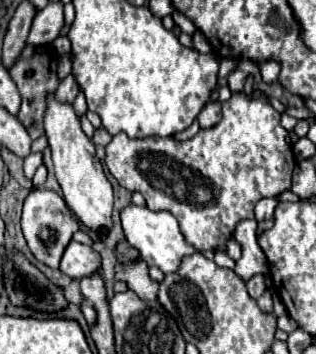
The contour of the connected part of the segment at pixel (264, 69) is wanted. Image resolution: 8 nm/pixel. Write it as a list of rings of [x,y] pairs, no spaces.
[[[267,61],[267,63],[261,63],[261,77],[263,77],[263,81],[267,83],[267,85],[271,85],[271,83],[275,83],[277,81],[277,75],[279,75],[279,63],[275,63],[275,61]]]

